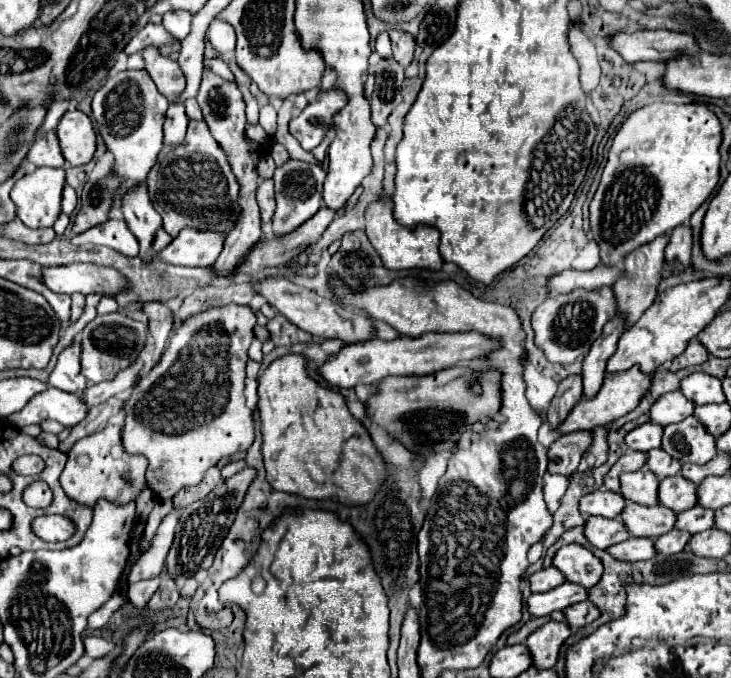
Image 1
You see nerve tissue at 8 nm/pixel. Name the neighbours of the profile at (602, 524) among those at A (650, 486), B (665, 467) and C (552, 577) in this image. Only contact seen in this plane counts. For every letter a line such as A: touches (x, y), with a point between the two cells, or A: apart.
A: apart
B: apart
C: apart

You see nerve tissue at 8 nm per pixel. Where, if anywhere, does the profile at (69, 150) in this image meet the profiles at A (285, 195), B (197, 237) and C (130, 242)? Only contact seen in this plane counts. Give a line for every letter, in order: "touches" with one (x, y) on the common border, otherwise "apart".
A: apart
B: apart
C: apart

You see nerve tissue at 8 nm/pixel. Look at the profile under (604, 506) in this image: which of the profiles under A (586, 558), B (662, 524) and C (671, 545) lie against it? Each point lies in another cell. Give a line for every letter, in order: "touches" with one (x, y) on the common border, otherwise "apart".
A: apart
B: touches (623, 509)
C: apart

